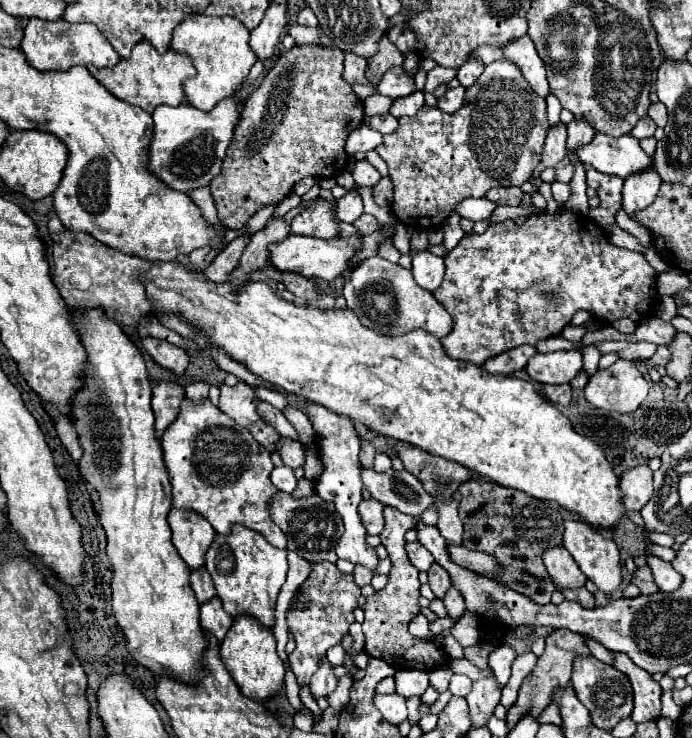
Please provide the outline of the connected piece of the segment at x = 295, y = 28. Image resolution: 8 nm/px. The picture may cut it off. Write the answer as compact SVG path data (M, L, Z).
M293 22L293 24L289 26L287 34L293 36L293 40L295 40L297 44L317 44L317 38L319 38L321 30L319 30L319 26L317 26L317 28L305 28L305 26Z

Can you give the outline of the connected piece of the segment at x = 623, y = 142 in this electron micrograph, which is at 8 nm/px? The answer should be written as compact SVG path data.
M595 134L591 144L577 150L577 156L585 166L603 174L615 174L623 180L631 174L653 168L653 158L647 156L641 150L639 140L629 134L623 138Z

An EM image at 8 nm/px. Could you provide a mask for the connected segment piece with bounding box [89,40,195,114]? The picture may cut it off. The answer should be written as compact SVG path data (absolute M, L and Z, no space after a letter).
M139 42L133 48L133 54L129 60L121 60L113 68L89 68L91 76L99 80L115 98L121 98L123 102L129 102L133 106L143 108L145 112L153 112L157 106L179 106L185 102L183 82L195 74L195 68L191 60L185 54L175 54L173 50L167 50L165 54L159 54L149 42Z

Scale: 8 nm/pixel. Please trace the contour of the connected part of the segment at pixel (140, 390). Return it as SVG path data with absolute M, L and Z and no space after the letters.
M89 310L85 322L73 314L73 322L81 334L81 342L89 354L89 366L85 372L85 388L77 392L73 400L75 428L83 446L83 458L79 462L81 476L95 490L101 504L101 526L107 532L107 558L113 564L113 614L121 626L127 650L137 664L145 666L153 676L167 676L181 680L183 684L197 686L199 678L205 678L207 670L201 666L201 654L209 644L199 624L199 602L191 590L191 570L179 558L173 542L167 514L171 510L171 484L167 466L163 462L163 448L155 438L155 416L151 410L151 382L147 368L137 346L123 334L117 322L109 320L101 310Z

